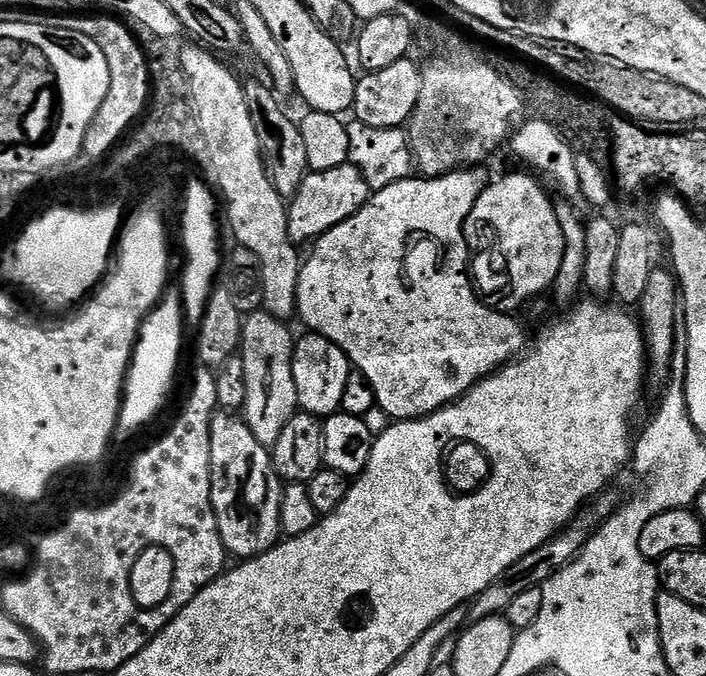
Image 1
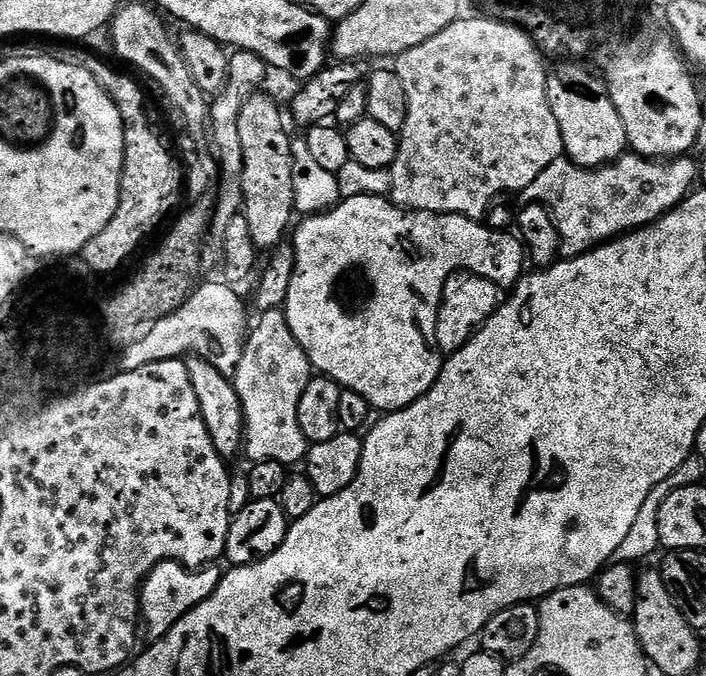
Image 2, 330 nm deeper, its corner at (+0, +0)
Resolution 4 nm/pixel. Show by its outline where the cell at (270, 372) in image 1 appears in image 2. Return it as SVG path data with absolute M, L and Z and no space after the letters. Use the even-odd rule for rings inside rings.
M275 308L259 313L244 341L242 362L238 362L234 377L244 411L242 452L249 456L249 461L269 460L293 466L307 457L310 445L302 434L302 426L298 426L298 402L302 402L302 390L306 390L313 375L306 350L294 338L294 330L290 330L283 311Z

